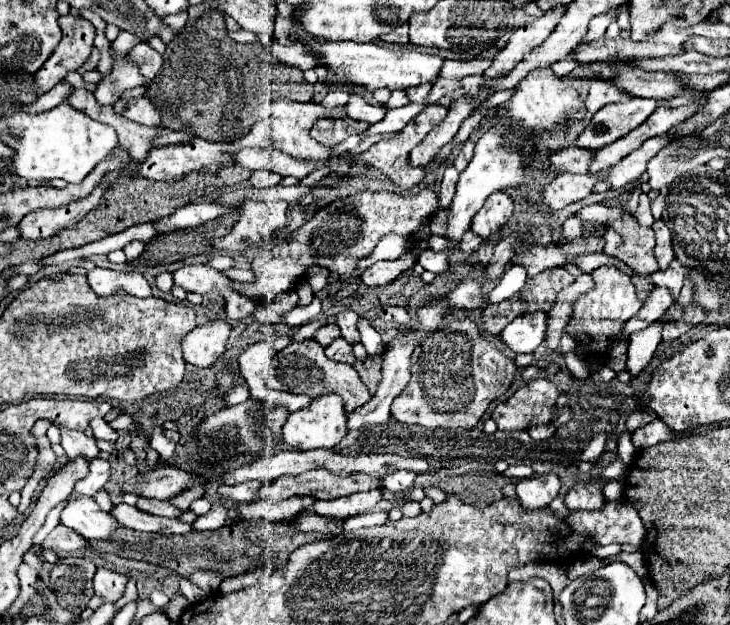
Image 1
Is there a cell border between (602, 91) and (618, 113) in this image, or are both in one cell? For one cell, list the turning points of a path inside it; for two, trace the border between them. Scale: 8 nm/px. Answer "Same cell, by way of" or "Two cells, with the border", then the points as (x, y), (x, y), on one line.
Two cells, with the border (586, 122), (591, 121), (595, 112), (603, 108), (603, 106), (628, 102), (634, 97)

